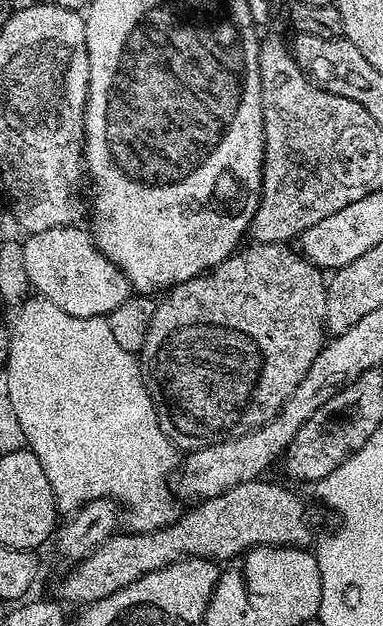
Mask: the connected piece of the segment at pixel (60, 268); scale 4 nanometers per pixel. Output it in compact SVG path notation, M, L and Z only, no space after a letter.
M64 225L28 234L21 250L30 286L40 296L51 299L55 307L67 311L67 315L105 317L131 295L131 286L121 268L98 251L92 236L81 227Z

